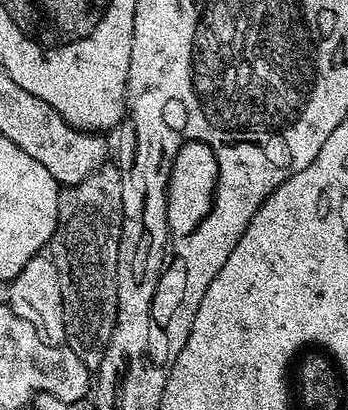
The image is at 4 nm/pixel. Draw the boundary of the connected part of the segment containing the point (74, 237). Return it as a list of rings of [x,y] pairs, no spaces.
[[[106,163],[77,185],[60,190],[57,226],[51,242],[51,260],[59,275],[65,332],[89,353],[100,354],[113,337],[117,322],[117,260],[123,231],[123,173]]]

